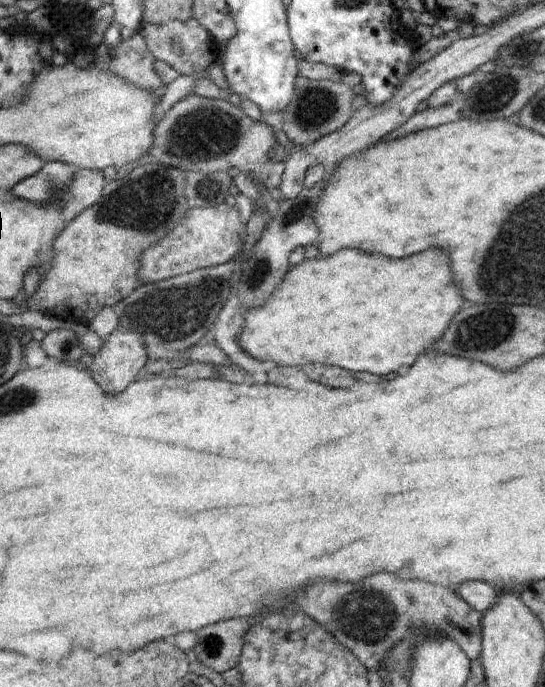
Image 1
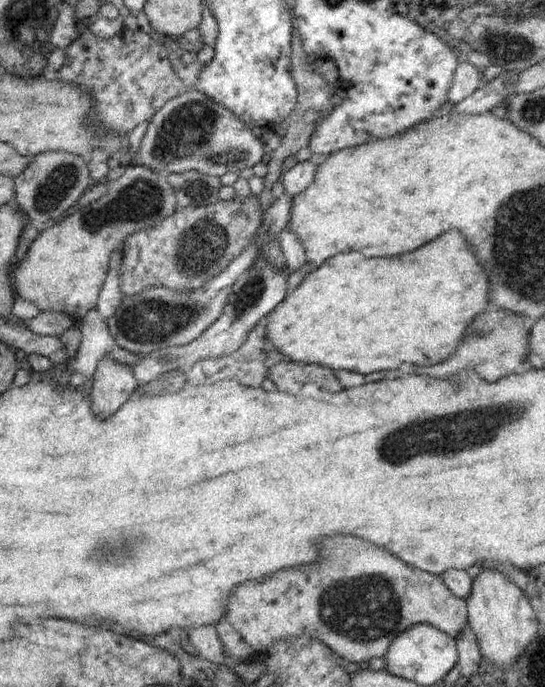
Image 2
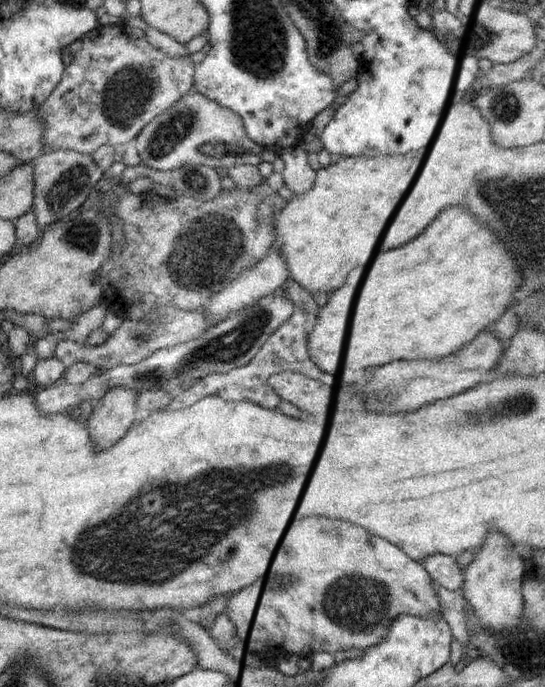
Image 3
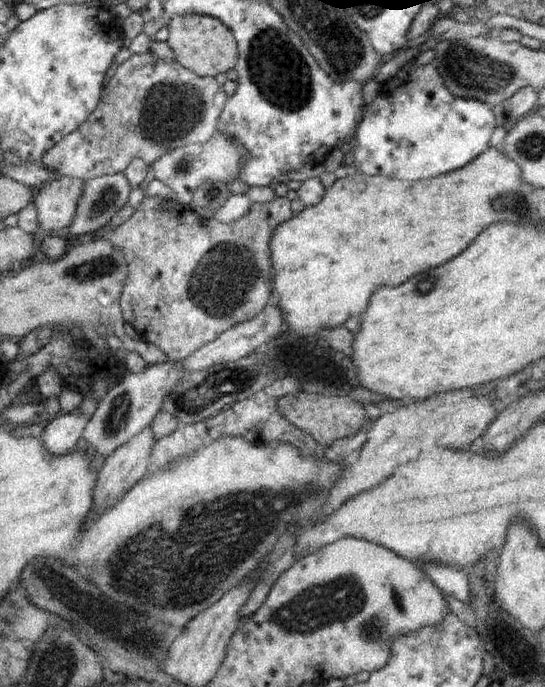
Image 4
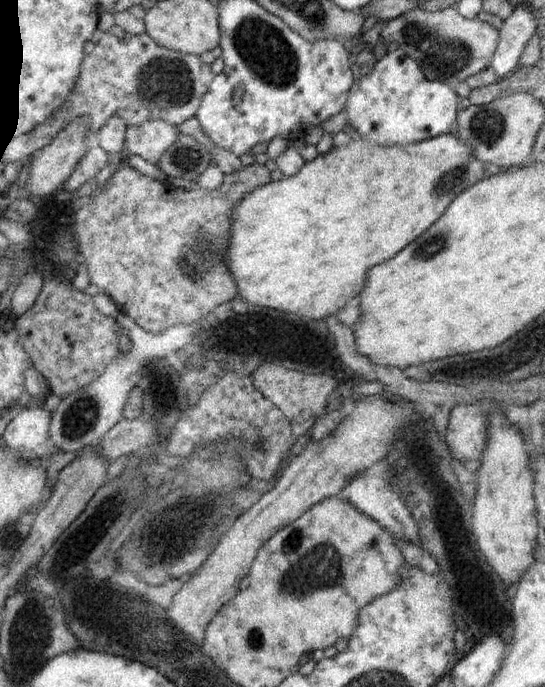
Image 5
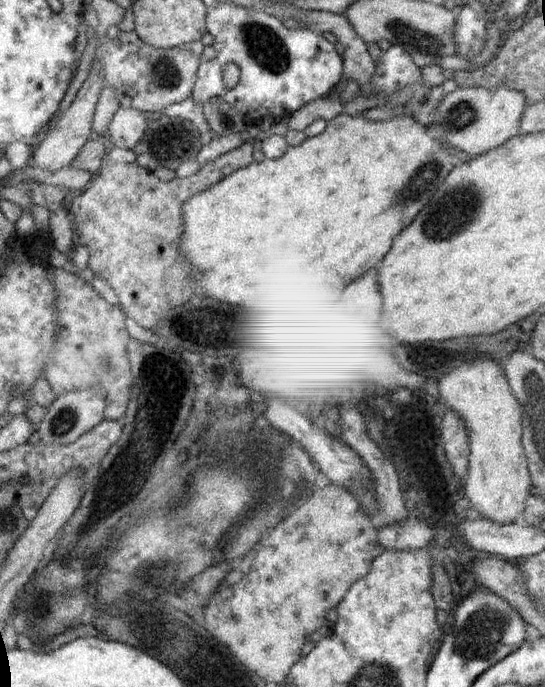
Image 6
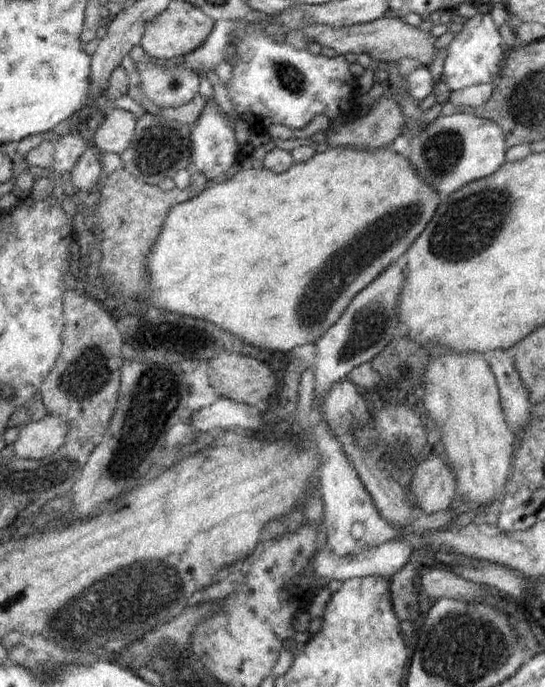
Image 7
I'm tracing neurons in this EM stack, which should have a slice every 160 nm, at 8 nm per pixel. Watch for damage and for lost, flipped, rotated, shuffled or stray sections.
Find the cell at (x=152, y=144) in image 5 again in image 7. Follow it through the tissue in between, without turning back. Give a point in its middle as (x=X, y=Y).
(x=117, y=132)

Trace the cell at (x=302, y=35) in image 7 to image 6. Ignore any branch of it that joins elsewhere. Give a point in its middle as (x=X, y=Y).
(x=426, y=29)

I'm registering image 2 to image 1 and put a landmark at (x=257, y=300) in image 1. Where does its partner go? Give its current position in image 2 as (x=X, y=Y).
(x=257, y=299)

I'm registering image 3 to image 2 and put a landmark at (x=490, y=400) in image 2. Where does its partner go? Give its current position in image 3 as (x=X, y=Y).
(x=488, y=396)

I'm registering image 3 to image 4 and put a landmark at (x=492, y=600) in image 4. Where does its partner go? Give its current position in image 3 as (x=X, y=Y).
(x=459, y=571)

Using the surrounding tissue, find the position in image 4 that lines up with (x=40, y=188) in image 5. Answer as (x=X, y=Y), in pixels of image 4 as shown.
(x=70, y=213)

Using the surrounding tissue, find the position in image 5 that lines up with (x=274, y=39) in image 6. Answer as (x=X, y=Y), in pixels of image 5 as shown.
(x=295, y=50)

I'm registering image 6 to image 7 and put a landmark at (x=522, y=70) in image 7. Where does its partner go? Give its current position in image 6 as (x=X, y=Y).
(x=524, y=45)

